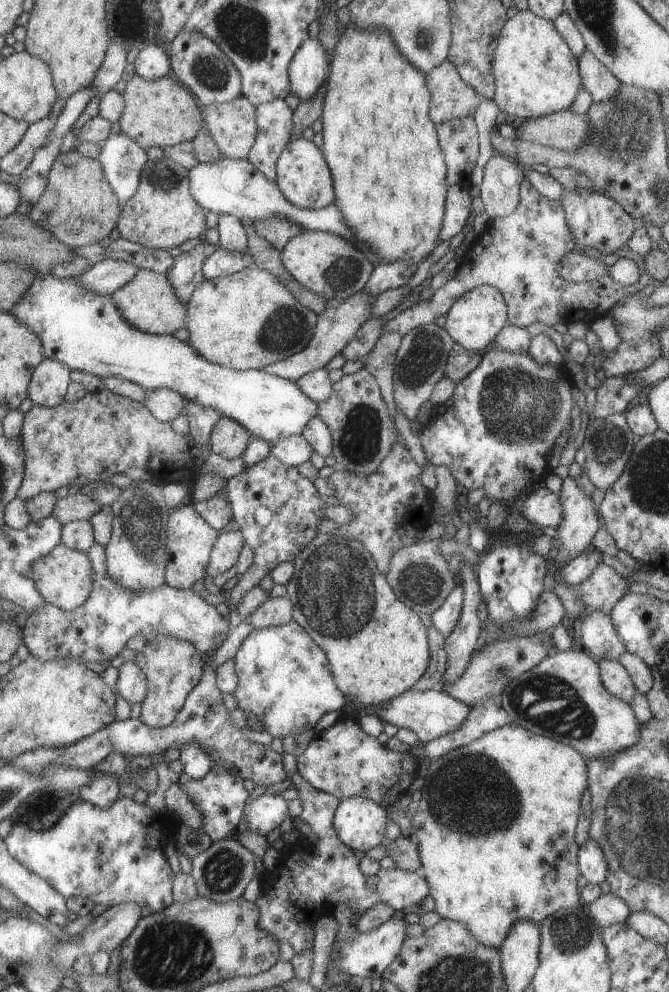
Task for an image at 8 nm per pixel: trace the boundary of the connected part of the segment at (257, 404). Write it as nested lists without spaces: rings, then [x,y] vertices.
[[[52,272],[46,276],[35,276],[28,292],[14,304],[11,313],[20,320],[20,324],[28,326],[42,341],[43,355],[48,360],[64,364],[68,370],[85,372],[106,378],[118,376],[122,380],[139,384],[148,390],[168,388],[178,392],[190,402],[200,404],[202,408],[212,408],[220,412],[220,416],[231,418],[243,426],[266,444],[274,446],[280,437],[302,435],[304,427],[314,416],[318,415],[318,404],[310,400],[292,380],[286,380],[263,369],[234,370],[220,364],[214,364],[200,356],[188,342],[180,341],[174,335],[156,335],[144,332],[132,326],[120,314],[120,308],[114,304],[112,294],[96,294],[82,288],[76,277],[56,278]]]

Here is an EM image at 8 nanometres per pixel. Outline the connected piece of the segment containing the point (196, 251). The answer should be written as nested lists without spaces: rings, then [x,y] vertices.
[[[205,239],[190,251],[175,257],[174,264],[168,270],[167,276],[182,304],[188,304],[196,287],[205,279],[202,265],[206,258],[220,248],[219,244],[210,244]]]

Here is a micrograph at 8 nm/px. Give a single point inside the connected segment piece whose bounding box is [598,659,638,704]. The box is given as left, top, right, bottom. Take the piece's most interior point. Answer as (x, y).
(614, 676)

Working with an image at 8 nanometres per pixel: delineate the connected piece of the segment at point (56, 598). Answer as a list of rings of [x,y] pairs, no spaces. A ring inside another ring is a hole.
[[[64,543],[57,544],[46,556],[32,562],[32,580],[36,590],[45,602],[62,608],[72,610],[78,608],[88,600],[92,590],[92,564],[88,554],[68,548]]]

